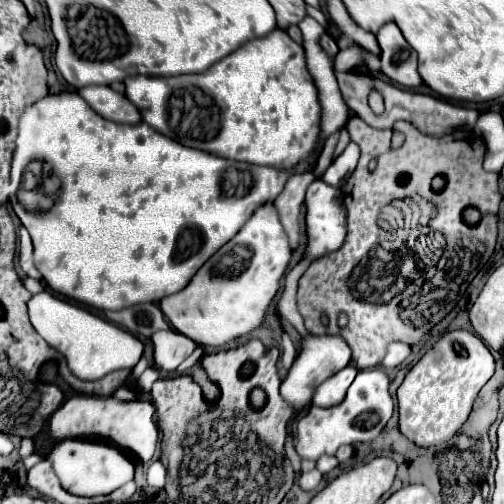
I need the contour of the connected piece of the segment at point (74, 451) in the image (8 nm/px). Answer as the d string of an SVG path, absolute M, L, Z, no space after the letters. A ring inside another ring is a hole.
M68 438L66 442L54 444L48 454L54 472L62 484L62 488L74 496L98 496L110 494L116 488L124 486L126 482L134 480L134 464L114 446L110 444L96 444L88 440Z

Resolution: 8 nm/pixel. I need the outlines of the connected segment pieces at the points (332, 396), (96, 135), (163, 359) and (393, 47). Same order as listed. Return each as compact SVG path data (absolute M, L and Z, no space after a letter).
M346 366L344 370L336 372L332 378L328 378L326 382L322 382L314 394L314 406L320 408L328 408L328 406L336 406L338 402L342 402L342 398L346 396L352 380L356 378L358 368L354 366Z
M308 15L298 28L304 36L306 66L316 84L322 112L318 148L314 148L314 154L310 154L306 162L298 162L294 170L274 170L272 166L234 162L206 154L204 150L186 148L162 136L146 122L118 124L106 120L96 114L78 92L48 94L22 112L12 156L12 182L20 184L20 174L32 160L46 160L52 174L60 180L60 200L56 200L46 212L28 212L14 196L12 208L30 232L34 264L54 292L98 310L122 310L140 302L158 302L160 298L182 290L198 268L238 234L258 206L276 200L290 176L314 170L324 140L346 124L346 104L334 78L332 60L320 48L320 35L326 30Z
M158 330L152 334L154 344L154 366L164 372L174 372L196 348L196 342L170 330Z
M394 22L384 24L378 34L378 44L382 48L380 60L382 60L382 72L402 84L402 86L420 86L422 78L418 74L418 54L414 54L414 48L402 38L402 32Z

